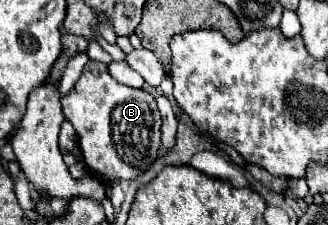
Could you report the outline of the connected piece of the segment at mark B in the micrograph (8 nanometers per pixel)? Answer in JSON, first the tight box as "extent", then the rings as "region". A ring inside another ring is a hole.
{"extent":[61,60,161,182],"region":[[[89,60],[73,90],[61,100],[65,120],[73,124],[83,160],[91,174],[107,182],[133,180],[155,160],[161,146],[161,116],[155,98],[145,90],[119,84],[107,72],[107,64]]]}

